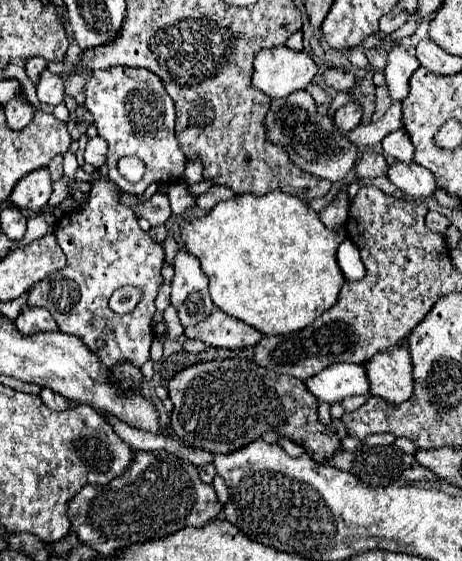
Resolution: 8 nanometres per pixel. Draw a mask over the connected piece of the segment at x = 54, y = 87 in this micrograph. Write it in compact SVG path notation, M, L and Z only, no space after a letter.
M44 71L38 83L38 99L48 105L58 105L64 101L64 83L60 77Z

